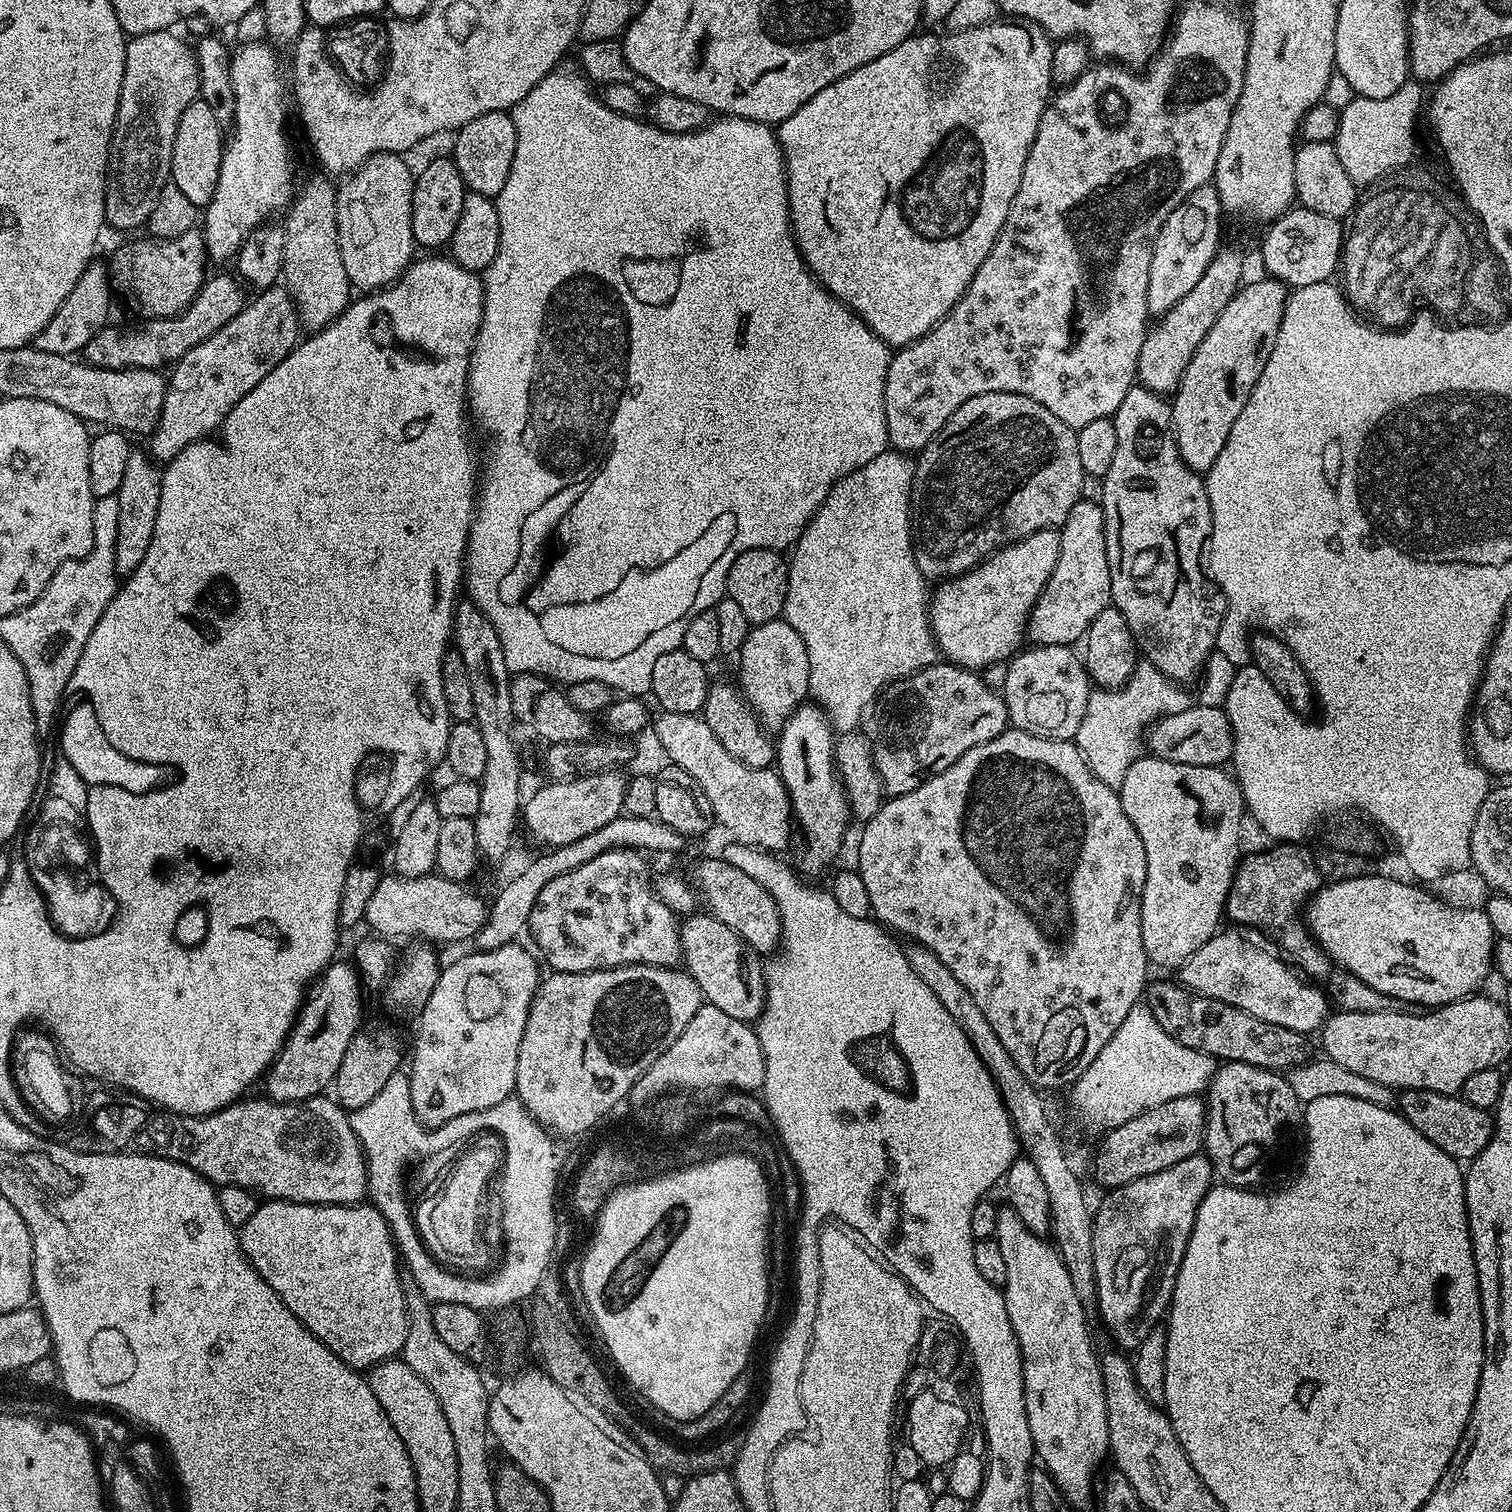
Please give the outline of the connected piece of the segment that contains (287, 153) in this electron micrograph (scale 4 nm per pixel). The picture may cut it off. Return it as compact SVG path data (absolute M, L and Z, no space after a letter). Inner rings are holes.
M271 43L240 44L232 52L232 81L234 82L234 118L230 125L232 137L227 137L220 153L218 186L214 198L202 212L202 231L213 261L231 261L244 244L244 240L269 219L271 212L283 213L292 203L292 152L288 149L288 136L284 133L284 84L280 81L277 49Z

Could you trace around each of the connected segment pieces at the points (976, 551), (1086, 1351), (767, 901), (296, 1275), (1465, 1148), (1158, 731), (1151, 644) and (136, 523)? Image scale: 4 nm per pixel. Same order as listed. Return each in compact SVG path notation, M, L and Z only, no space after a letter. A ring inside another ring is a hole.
M991 392L970 398L919 453L912 483L912 553L925 581L962 576L994 552L1038 530L1056 530L1082 499L1086 483L1078 455L1077 429L1066 426L1046 406L1022 394Z
M1011 1206L1000 1208L998 1214L998 1226L996 1227L995 1237L998 1247L1002 1250L1002 1259L1006 1262L1006 1282L1003 1286L1004 1301L1006 1302L1006 1314L1010 1314L1010 1326L1014 1326L1014 1334L1018 1338L1018 1346L1022 1354L1022 1362L1024 1363L1024 1397L1026 1398L1026 1422L1030 1422L1030 1438L1035 1455L1038 1457L1039 1463L1043 1465L1049 1476L1056 1485L1062 1490L1062 1494L1068 1500L1068 1503L1076 1510L1081 1510L1088 1503L1093 1503L1094 1488L1092 1492L1092 1483L1096 1480L1096 1467L1103 1462L1104 1456L1109 1455L1108 1447L1108 1407L1106 1406L1106 1398L1104 1397L1104 1383L1102 1382L1102 1374L1100 1373L1100 1361L1098 1352L1092 1349L1092 1336L1088 1333L1089 1313L1085 1312L1082 1302L1078 1302L1078 1294L1074 1291L1074 1282L1070 1282L1070 1274L1066 1270L1066 1266L1062 1262L1059 1251L1051 1243L1044 1241L1043 1235L1034 1233L1028 1229L1026 1222L1022 1222L1022 1218L1018 1218L1018 1214Z
M708 856L693 866L690 880L703 903L704 900L708 903L707 911L726 922L726 926L737 932L748 947L758 954L772 954L777 951L780 943L780 911L770 893L758 882L754 882L750 874L738 870L738 866L722 858L716 857L715 860Z
M265 1199L263 1202L257 1203L254 1214L250 1217L250 1222L246 1222L244 1227L239 1229L238 1235L240 1237L240 1251L248 1259L249 1264L255 1268L256 1273L276 1291L280 1301L303 1322L306 1330L310 1330L310 1334L314 1334L320 1339L331 1352L338 1354L342 1358L342 1362L346 1362L351 1368L357 1370L371 1370L384 1360L399 1357L403 1353L408 1333L408 1311L404 1301L404 1286L402 1275L400 1276L401 1265L398 1263L398 1249L395 1240L392 1239L392 1231L388 1228L386 1218L382 1218L382 1214L376 1209L375 1204L371 1202L295 1204L289 1200Z
M1405 1088L1398 1096L1398 1111L1407 1118L1410 1126L1414 1126L1414 1130L1426 1134L1426 1138L1430 1138L1430 1142L1434 1142L1438 1150L1446 1150L1446 1154L1461 1162L1470 1162L1475 1156L1482 1154L1492 1137L1493 1113L1486 1108L1470 1106L1470 1102L1456 1094L1447 1096L1434 1090Z
M1202 702L1182 710L1182 714L1170 714L1155 720L1146 733L1146 748L1159 760L1178 762L1186 766L1224 766L1232 759L1234 734L1230 718L1223 707L1206 706Z
M1134 386L1126 394L1126 398L1122 398L1122 406L1118 406L1116 415L1111 417L1111 421L1118 434L1118 446L1114 450L1114 462L1110 462L1110 470L1106 470L1106 474L1102 477L1102 484L1104 484L1102 507L1104 509L1104 533L1106 534L1106 558L1110 562L1112 604L1120 611L1122 618L1126 618L1132 636L1136 640L1136 647L1142 653L1143 659L1158 666L1158 670L1162 670L1162 674L1166 674L1170 680L1185 682L1184 680L1194 679L1193 681L1195 681L1203 673L1208 655L1217 651L1216 640L1221 639L1220 627L1228 612L1228 603L1222 590L1217 584L1212 583L1205 565L1202 563L1208 535L1212 533L1212 511L1210 510L1206 480L1201 473L1186 466L1186 462L1182 462L1182 458L1178 454L1176 436L1172 432L1172 405L1161 393L1151 392L1143 386Z
M133 450L126 464L122 486L116 491L118 498L118 538L115 542L114 566L117 577L127 578L146 558L150 538L154 538L154 522L158 522L158 502L162 502L161 465L147 451Z

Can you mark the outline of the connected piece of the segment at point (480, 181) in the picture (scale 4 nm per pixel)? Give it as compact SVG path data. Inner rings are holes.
M491 111L479 115L461 127L454 144L452 159L462 174L465 187L483 196L497 196L505 182L514 158L514 146L517 145L517 132L508 112Z

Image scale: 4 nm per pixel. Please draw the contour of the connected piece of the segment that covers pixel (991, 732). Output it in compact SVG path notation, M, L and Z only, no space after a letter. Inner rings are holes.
M935 662L924 669L913 672L911 676L903 677L889 684L883 690L878 700L880 717L876 720L876 736L872 760L889 797L910 794L922 780L929 780L931 776L942 774L966 750L974 750L982 742L990 742L998 738L1009 727L1008 707L1004 705L1004 697L996 692L983 680L979 671L961 668L951 662Z

